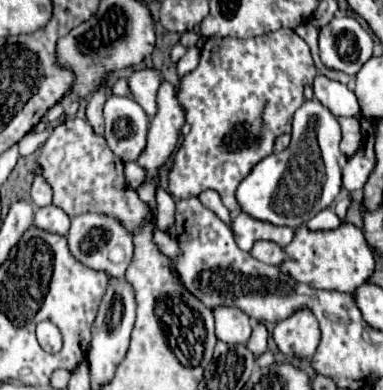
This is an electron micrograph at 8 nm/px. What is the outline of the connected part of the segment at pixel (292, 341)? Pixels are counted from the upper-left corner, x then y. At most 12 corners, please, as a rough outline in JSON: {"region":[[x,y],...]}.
{"region":[[309,309],[279,321],[273,341],[285,357],[309,359],[319,325]]}

